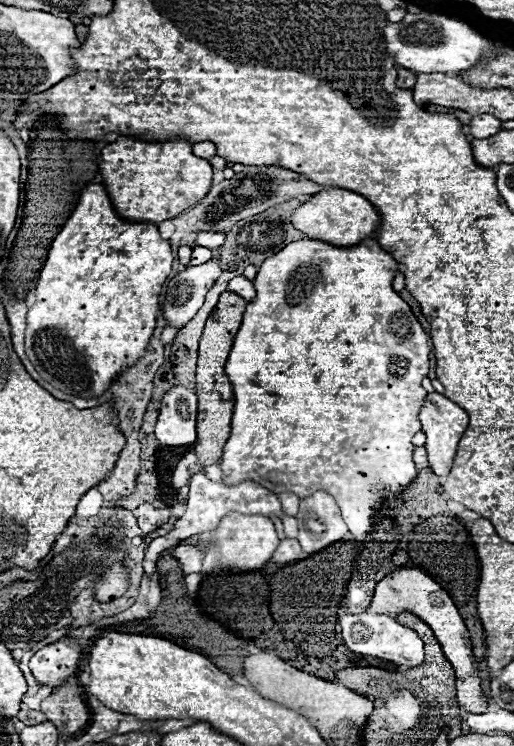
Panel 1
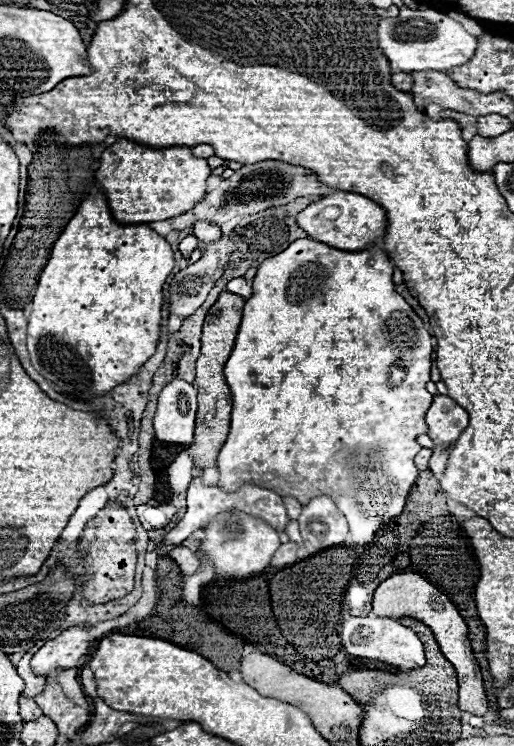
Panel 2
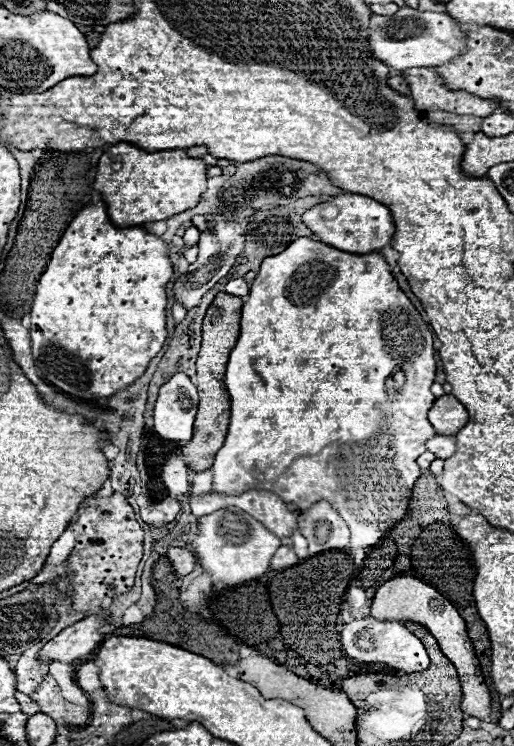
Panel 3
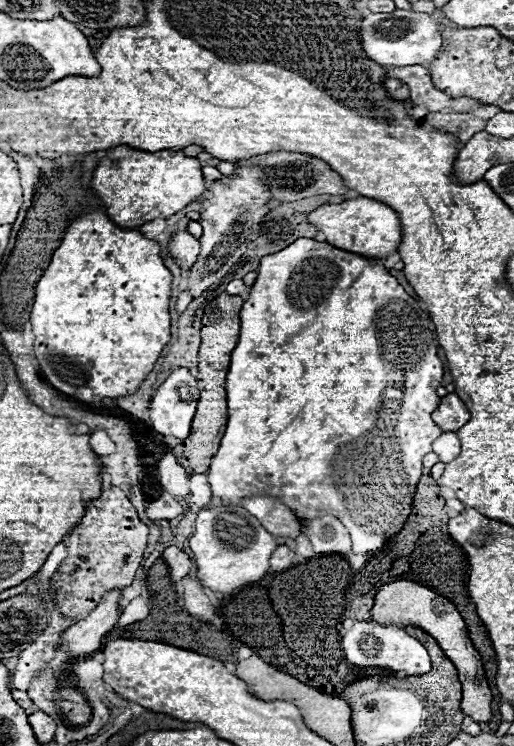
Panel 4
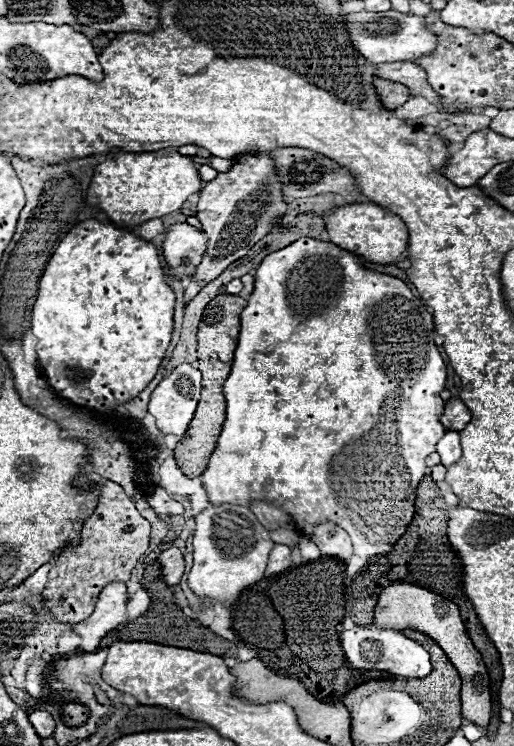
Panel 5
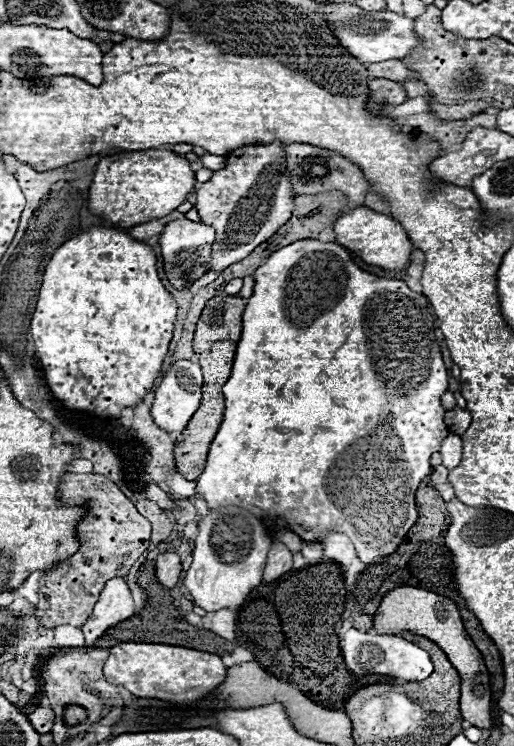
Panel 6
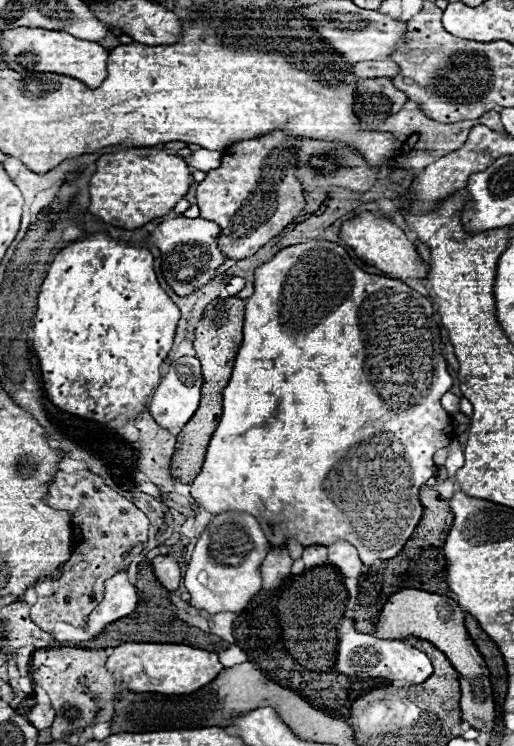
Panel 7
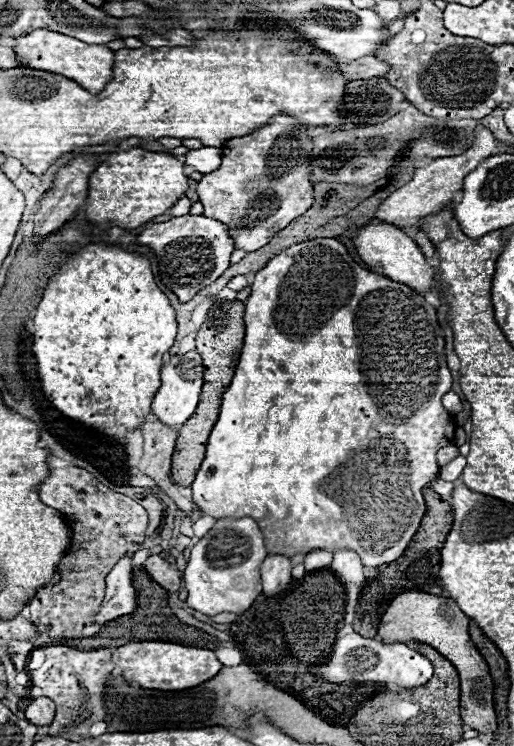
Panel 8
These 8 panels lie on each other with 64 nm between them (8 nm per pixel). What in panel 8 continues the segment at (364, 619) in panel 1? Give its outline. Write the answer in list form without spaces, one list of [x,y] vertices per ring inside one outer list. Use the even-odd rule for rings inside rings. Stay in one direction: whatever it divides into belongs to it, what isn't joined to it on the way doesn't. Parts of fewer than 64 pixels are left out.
[[[352,632],[336,638],[330,658],[324,664],[316,664],[314,674],[330,684],[380,682],[380,684],[394,684],[398,688],[416,688],[424,686],[432,678],[432,664],[426,656],[418,654],[406,644],[382,644],[378,640],[362,638],[360,634]]]

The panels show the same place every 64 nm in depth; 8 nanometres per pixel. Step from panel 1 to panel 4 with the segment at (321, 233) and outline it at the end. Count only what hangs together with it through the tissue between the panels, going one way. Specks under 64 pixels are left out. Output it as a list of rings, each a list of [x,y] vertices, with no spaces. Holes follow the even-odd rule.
[[[356,198],[356,200],[344,200],[342,204],[326,204],[318,210],[308,214],[308,220],[326,234],[328,244],[342,248],[346,252],[354,252],[366,258],[378,258],[384,260],[390,254],[398,252],[398,246],[402,242],[402,224],[398,214],[376,200],[370,198]]]

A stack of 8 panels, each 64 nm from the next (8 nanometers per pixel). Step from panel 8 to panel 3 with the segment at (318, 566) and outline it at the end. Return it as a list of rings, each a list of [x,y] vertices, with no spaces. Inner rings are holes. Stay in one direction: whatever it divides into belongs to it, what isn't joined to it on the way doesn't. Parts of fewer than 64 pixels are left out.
[[[298,530],[294,532],[292,540],[294,540],[294,550],[296,550],[296,554],[298,554],[300,558],[308,558],[308,556],[312,556],[312,554],[308,552],[308,542],[306,542],[306,538],[304,538]]]

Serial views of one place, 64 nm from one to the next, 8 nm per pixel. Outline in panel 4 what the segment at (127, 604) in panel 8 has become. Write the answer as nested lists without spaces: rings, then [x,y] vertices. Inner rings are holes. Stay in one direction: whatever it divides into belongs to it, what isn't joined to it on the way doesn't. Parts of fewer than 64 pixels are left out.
[[[110,590],[88,618],[76,622],[60,636],[60,644],[68,646],[70,658],[88,656],[102,646],[106,632],[120,620],[120,596],[118,590]]]

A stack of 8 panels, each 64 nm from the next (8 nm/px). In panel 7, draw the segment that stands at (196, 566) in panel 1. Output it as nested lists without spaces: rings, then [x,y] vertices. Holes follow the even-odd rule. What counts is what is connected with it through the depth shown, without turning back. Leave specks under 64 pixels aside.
[[[156,556],[154,560],[150,560],[150,564],[152,564],[152,570],[154,570],[154,574],[156,574],[156,578],[158,578],[158,582],[162,586],[166,586],[170,592],[178,590],[180,580],[182,580],[182,572],[180,572],[180,568],[178,568],[174,558]]]

